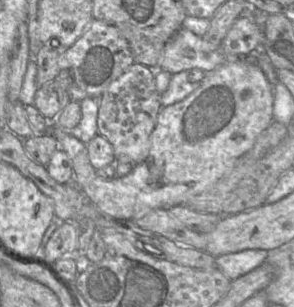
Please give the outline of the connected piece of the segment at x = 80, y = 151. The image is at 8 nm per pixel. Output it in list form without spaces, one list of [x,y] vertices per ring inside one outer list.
[[[229,58],[206,73],[200,87],[185,99],[161,107],[150,136],[147,158],[134,165],[124,177],[111,180],[103,180],[97,175],[89,160],[85,143],[55,124],[52,124],[50,131],[59,148],[72,161],[73,179],[70,183],[76,185],[104,214],[118,220],[136,220],[154,209],[186,205],[190,198],[211,188],[229,173],[238,159],[253,147],[258,136],[274,121],[273,104],[273,87],[259,65],[250,58]]]

